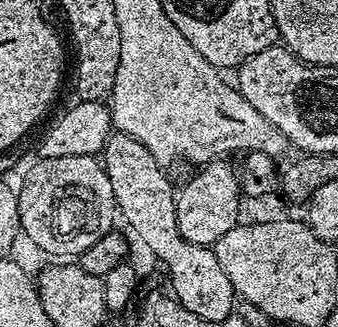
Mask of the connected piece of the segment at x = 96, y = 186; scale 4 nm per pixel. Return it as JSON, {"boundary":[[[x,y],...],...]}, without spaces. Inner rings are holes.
{"boundary":[[[96,156],[40,157],[36,161],[17,190],[20,231],[51,258],[78,257],[114,229],[117,206],[108,172]]]}

